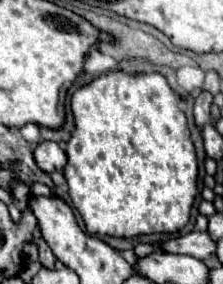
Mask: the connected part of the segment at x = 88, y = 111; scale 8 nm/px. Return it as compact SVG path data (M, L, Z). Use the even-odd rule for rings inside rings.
M121 70L109 72L99 76L97 80L93 80L91 84L79 88L73 98L71 98L71 108L73 108L73 116L75 116L75 124L77 130L73 132L71 140L67 142L67 166L63 170L67 184L69 184L69 196L73 200L73 206L79 210L85 228L89 234L107 234L107 236L115 236L115 238L137 238L143 234L175 234L179 232L191 216L191 206L195 202L195 194L197 194L197 154L195 154L195 144L191 140L191 132L187 126L187 118L185 112L181 110L181 100L179 96L175 96L175 92L169 88L167 80L161 74L125 74Z

